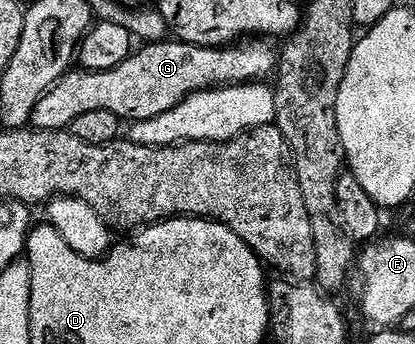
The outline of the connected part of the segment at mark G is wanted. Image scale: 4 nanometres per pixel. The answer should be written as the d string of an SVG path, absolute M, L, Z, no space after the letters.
M246 38L233 46L224 48L201 48L195 44L184 44L181 42L163 42L160 44L147 44L139 47L128 59L120 62L112 70L103 72L88 72L85 70L71 70L61 76L58 81L49 88L36 102L32 110L32 118L29 122L31 129L39 132L61 132L69 129L70 123L80 114L89 114L91 110L112 110L120 118L131 116L131 121L151 120L157 115L166 114L173 107L178 106L184 99L197 92L209 88L220 88L222 85L253 84L267 79L266 75L273 73L278 67L280 59L279 49L274 49L269 39Z

